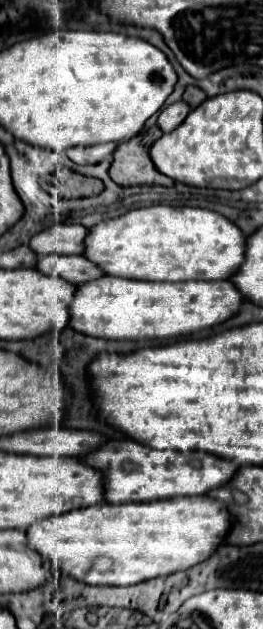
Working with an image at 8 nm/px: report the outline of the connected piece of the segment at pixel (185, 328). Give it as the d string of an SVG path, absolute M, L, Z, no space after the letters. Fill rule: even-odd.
M105 275L79 285L71 303L71 329L101 339L171 339L219 325L241 311L245 297L231 281L155 283Z

